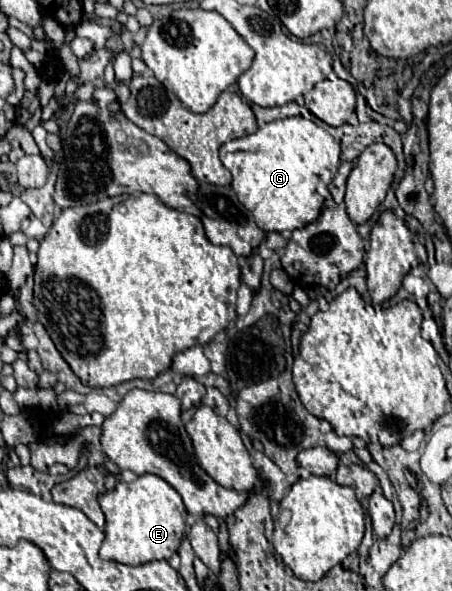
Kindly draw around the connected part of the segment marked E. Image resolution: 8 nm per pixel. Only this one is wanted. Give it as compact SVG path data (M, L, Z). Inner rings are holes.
M139 475L135 481L119 481L113 491L99 497L105 513L105 541L99 549L103 559L113 559L125 565L141 565L155 559L169 559L185 535L185 505L181 495L159 475Z

